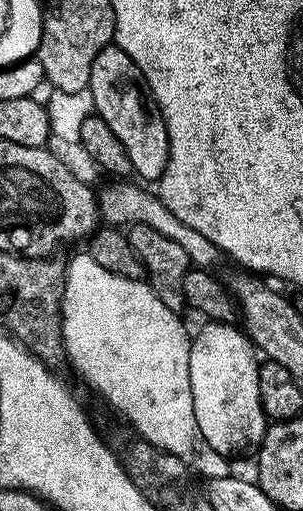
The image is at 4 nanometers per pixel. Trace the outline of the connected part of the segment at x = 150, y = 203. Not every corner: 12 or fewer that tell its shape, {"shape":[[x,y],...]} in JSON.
{"shape":[[111,181],[98,192],[99,218],[140,223],[185,249],[192,267],[215,269],[221,252],[185,225],[154,190]]}

